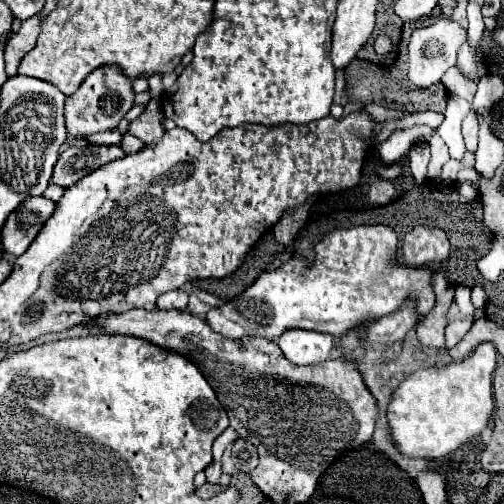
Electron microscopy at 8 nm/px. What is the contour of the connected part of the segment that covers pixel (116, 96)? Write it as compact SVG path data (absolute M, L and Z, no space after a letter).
M107 64L107 66L99 66L95 68L81 84L81 88L67 98L65 102L65 124L67 124L67 134L69 136L77 136L77 138L85 138L97 132L105 132L105 130L113 130L117 128L117 124L121 122L121 118L125 116L125 112L133 106L133 80L125 76L125 72L115 66L115 64Z

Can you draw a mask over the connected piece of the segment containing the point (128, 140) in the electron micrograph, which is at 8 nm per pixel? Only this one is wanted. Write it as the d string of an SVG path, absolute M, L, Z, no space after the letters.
M125 134L119 146L123 148L123 152L125 152L125 154L131 154L131 152L137 152L137 150L141 150L141 146L145 146L145 144L143 144L141 140L137 140L135 136L129 136L129 134Z

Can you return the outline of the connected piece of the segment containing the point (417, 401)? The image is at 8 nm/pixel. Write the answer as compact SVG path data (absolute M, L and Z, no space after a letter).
M483 344L462 362L419 368L409 374L393 392L387 408L391 438L397 450L411 458L443 458L467 440L481 436L495 412L491 392L495 366L495 346Z

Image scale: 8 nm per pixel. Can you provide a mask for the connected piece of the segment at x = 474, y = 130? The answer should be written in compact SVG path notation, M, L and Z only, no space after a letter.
M475 111L467 114L462 122L462 135L466 149L475 154L478 146L478 120Z

